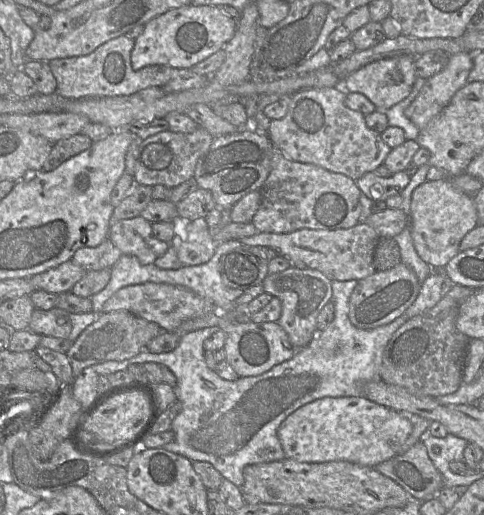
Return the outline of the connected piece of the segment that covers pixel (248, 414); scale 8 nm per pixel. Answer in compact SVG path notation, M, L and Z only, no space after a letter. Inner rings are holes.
M358 280L331 281L332 301L335 317L323 331L316 332L308 346L298 349L289 360L275 365L269 371L252 377L240 377L235 381L222 379L216 371L208 368L205 362L204 341L219 331L218 327L207 327L182 334L178 347L167 353L142 351L123 361L107 361L93 365L98 375L109 375L127 369L133 364L155 362L168 367L177 378L176 394L182 408L172 422L175 434L172 442L163 449L182 455L191 461L209 462L222 477L239 488L244 483L243 470L248 465L279 461L286 458L277 432L281 423L301 406L325 397L363 397L363 384L379 378L383 351L393 334L409 320L401 315L389 324L374 329L359 329L349 319L349 301Z

